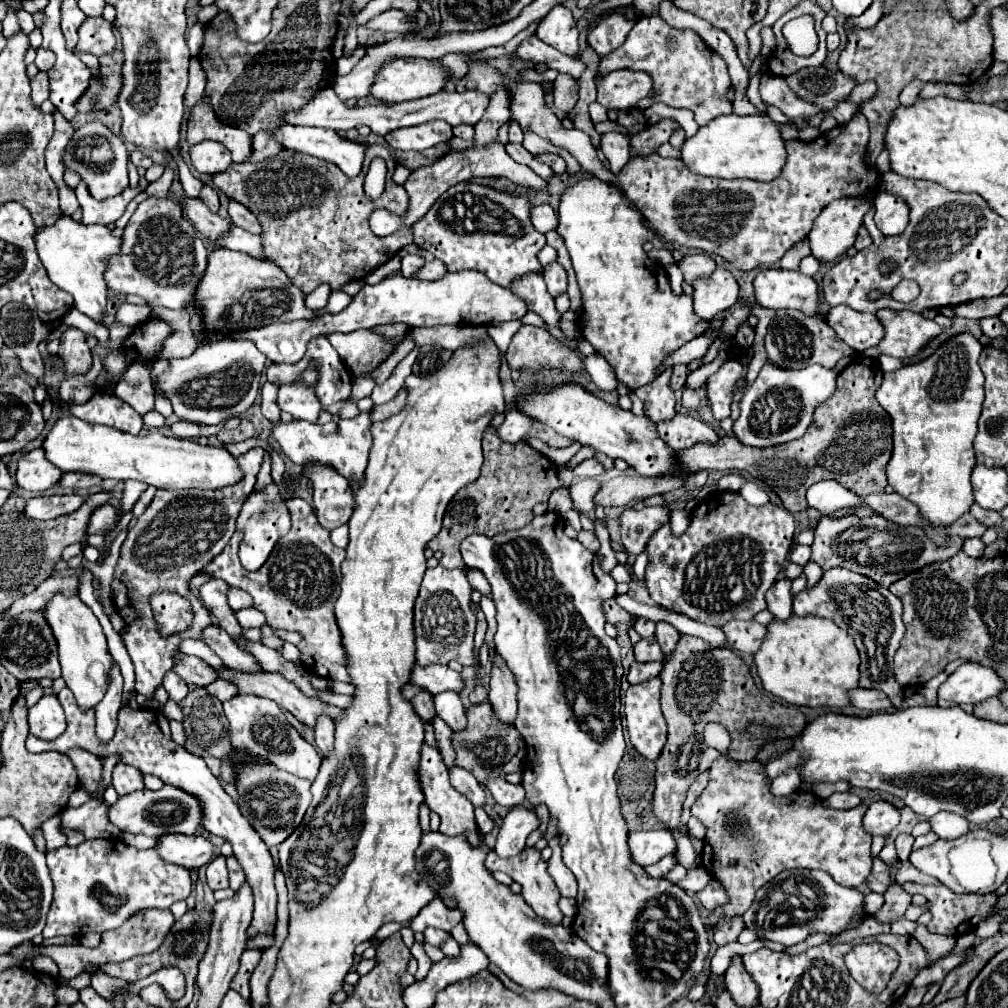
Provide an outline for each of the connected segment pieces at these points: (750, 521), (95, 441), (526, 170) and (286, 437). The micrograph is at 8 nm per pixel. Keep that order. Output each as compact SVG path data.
M716 491L712 499L700 503L690 517L688 529L682 535L672 535L670 523L664 523L648 541L646 549L650 563L646 567L646 581L650 597L676 613L688 615L706 625L718 625L732 619L752 619L758 611L766 609L764 593L772 587L780 569L784 569L794 541L794 517L782 507L768 503L766 507L754 507L746 503L740 493Z
M64 415L52 425L42 443L42 449L46 459L64 473L88 473L118 481L136 479L158 489L220 489L242 479L242 471L224 447L200 445L192 439L166 437L154 431L132 437L106 425L86 423L74 415Z
M500 87L492 99L490 99L490 105L484 113L484 117L476 123L476 131L474 131L474 147L470 149L464 149L464 151L450 151L446 153L442 159L438 159L434 165L430 167L420 167L416 171L410 173L410 177L406 179L404 183L404 189L408 191L410 195L410 205L408 205L408 211L404 217L398 217L398 215L392 215L391 212L386 209L378 208L372 213L370 217L370 227L376 235L390 235L394 231L398 231L400 227L406 227L406 225L414 225L416 219L420 219L432 205L434 201L452 185L456 183L462 183L462 181L470 181L474 177L508 177L512 183L516 185L522 185L534 193L538 191L544 191L548 187L548 181L538 177L530 167L526 165L520 165L516 163L504 149L504 143L498 141L498 129L510 121L510 111L508 111L508 93Z
M360 413L358 417L352 419L340 419L340 421L330 421L324 425L292 419L290 423L276 421L272 423L272 439L280 445L282 453L296 465L304 465L308 461L332 465L340 475L344 475L350 481L356 481L364 475L366 465L368 465L368 451L372 447L372 435L370 435L370 415Z

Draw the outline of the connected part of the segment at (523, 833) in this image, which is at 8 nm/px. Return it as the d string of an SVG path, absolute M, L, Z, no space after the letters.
M514 807L502 819L502 827L496 839L494 853L498 857L514 857L524 851L526 837L538 827L536 813L526 807Z

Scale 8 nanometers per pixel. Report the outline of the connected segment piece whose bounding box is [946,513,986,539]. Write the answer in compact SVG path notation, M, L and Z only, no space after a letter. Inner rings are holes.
M966 513L966 515L960 517L954 525L948 525L946 531L948 531L950 535L960 535L960 537L968 539L968 537L982 537L984 531L986 531L986 527L980 525L970 513Z

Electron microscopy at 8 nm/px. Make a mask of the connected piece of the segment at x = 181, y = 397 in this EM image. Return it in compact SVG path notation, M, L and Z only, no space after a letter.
M220 339L204 343L190 357L172 359L170 363L170 371L158 377L158 387L170 397L178 419L198 425L218 425L252 407L266 357L252 341Z

